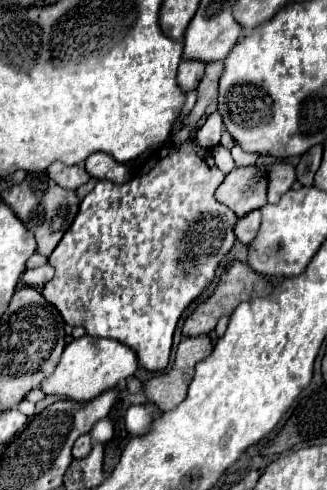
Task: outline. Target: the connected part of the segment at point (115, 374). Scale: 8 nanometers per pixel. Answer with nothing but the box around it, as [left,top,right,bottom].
[42,334,136,402]

